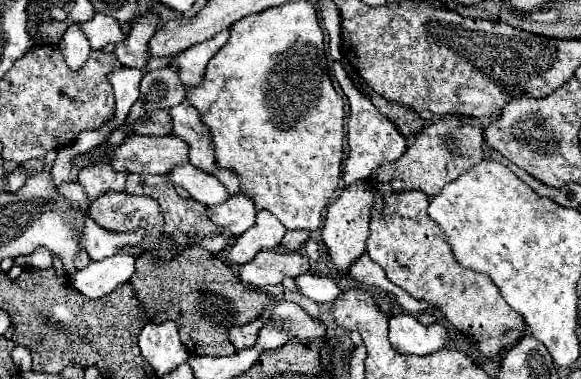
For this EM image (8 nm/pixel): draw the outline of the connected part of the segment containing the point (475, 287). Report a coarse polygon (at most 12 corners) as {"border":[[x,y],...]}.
{"border":[[374,190],[366,254],[486,358],[526,330],[456,262],[422,190]]}

